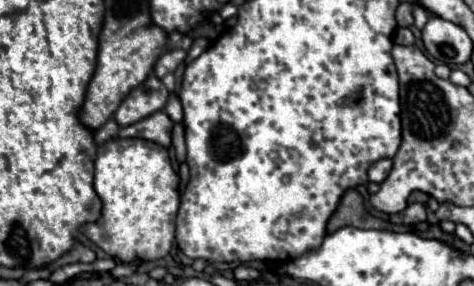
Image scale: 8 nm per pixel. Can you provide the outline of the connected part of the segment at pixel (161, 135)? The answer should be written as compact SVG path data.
M157 111L155 115L143 119L143 121L123 127L119 137L143 137L161 147L169 147L171 145L171 129L173 129L173 123L171 123L169 115L165 111Z

